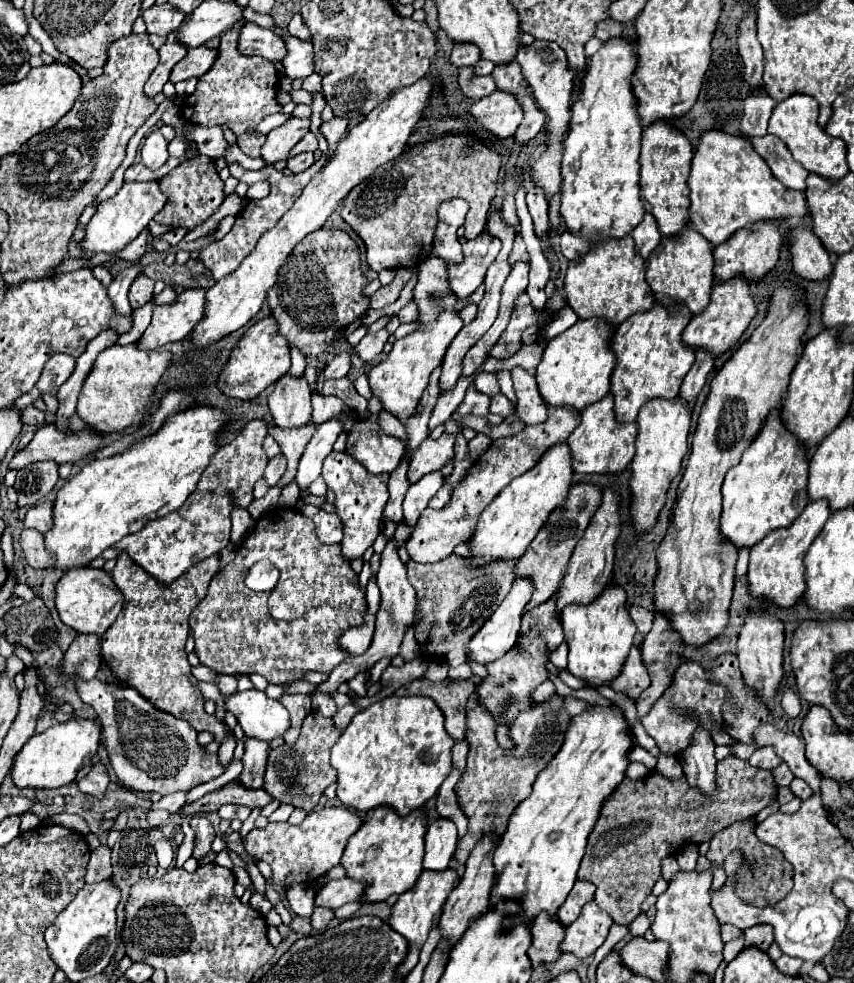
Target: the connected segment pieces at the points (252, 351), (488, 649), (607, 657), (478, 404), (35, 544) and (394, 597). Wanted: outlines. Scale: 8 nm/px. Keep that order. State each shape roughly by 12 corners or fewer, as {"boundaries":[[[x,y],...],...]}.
{"boundaries":[[[273,315],[251,325],[221,371],[221,391],[253,399],[291,367]],[[531,579],[513,583],[505,601],[467,645],[485,665],[515,645]],[[621,585],[561,609],[569,673],[619,675],[635,641]],[[469,385],[459,415],[487,415],[489,395]],[[23,529],[21,551],[35,569],[51,567],[51,555],[43,545],[43,535]],[[397,523],[377,573],[381,609],[371,647],[345,659],[315,691],[333,693],[399,653],[413,623],[415,589],[397,551],[411,535]]]}

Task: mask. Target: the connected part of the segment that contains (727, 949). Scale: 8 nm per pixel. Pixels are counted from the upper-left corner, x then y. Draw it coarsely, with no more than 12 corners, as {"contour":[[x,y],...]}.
{"contour":[[745,935],[731,939],[723,947],[723,959],[729,963],[745,947]]}

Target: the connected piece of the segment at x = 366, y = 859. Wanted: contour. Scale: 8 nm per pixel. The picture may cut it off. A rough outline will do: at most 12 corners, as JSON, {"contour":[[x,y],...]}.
{"contour":[[377,807],[341,865],[365,899],[411,889],[423,871],[423,809]]}

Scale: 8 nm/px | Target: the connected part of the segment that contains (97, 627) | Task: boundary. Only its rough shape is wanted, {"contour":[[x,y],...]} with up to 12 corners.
{"contour":[[71,569],[57,583],[65,625],[101,637],[123,595],[111,573]]}

